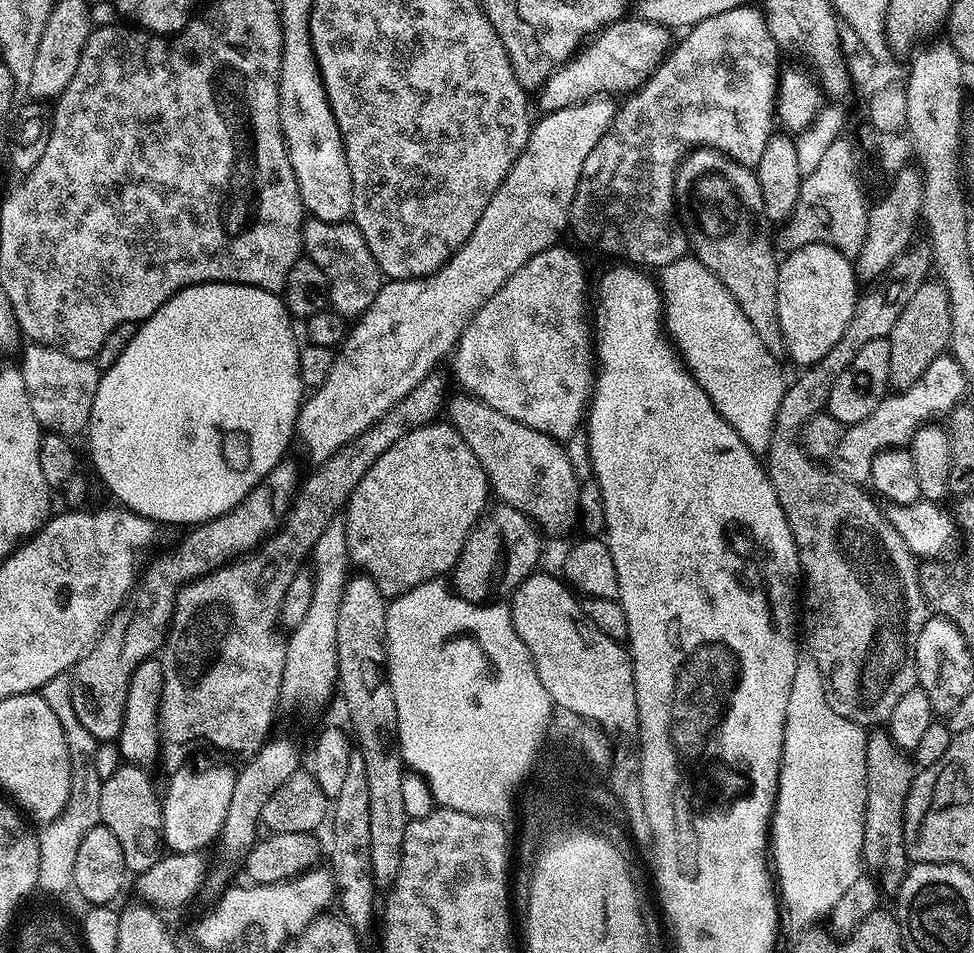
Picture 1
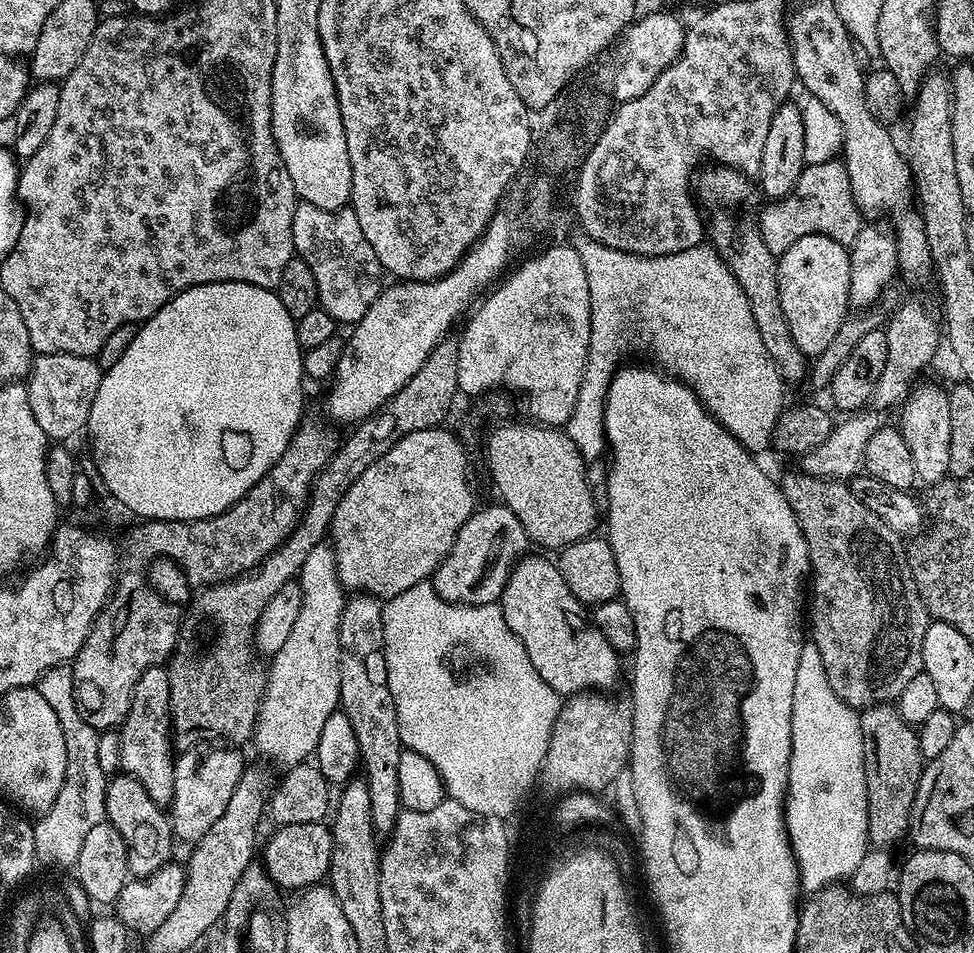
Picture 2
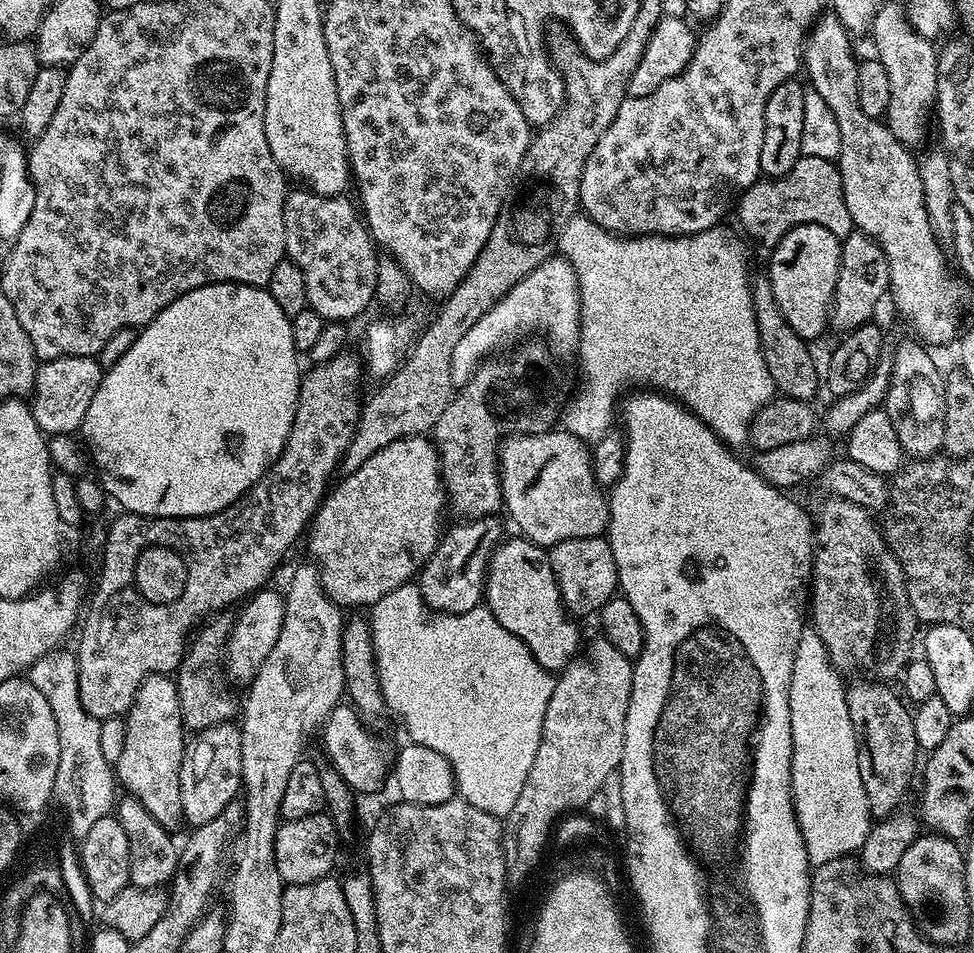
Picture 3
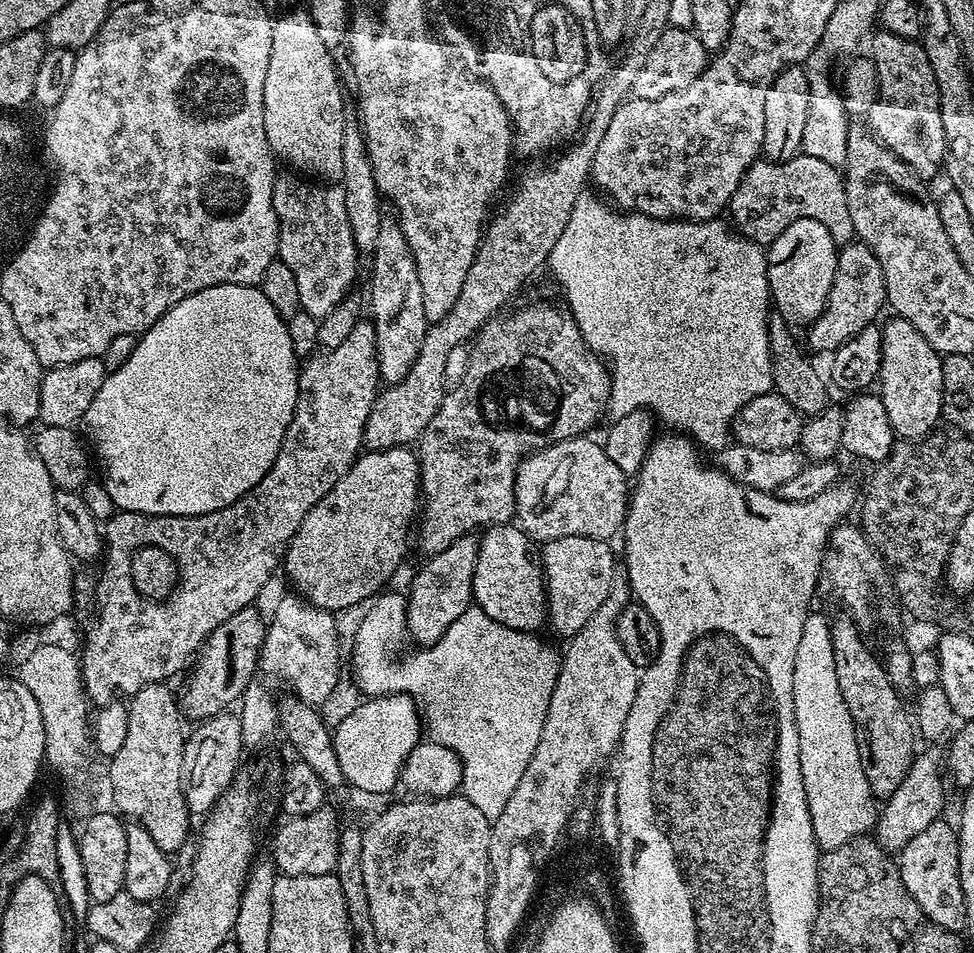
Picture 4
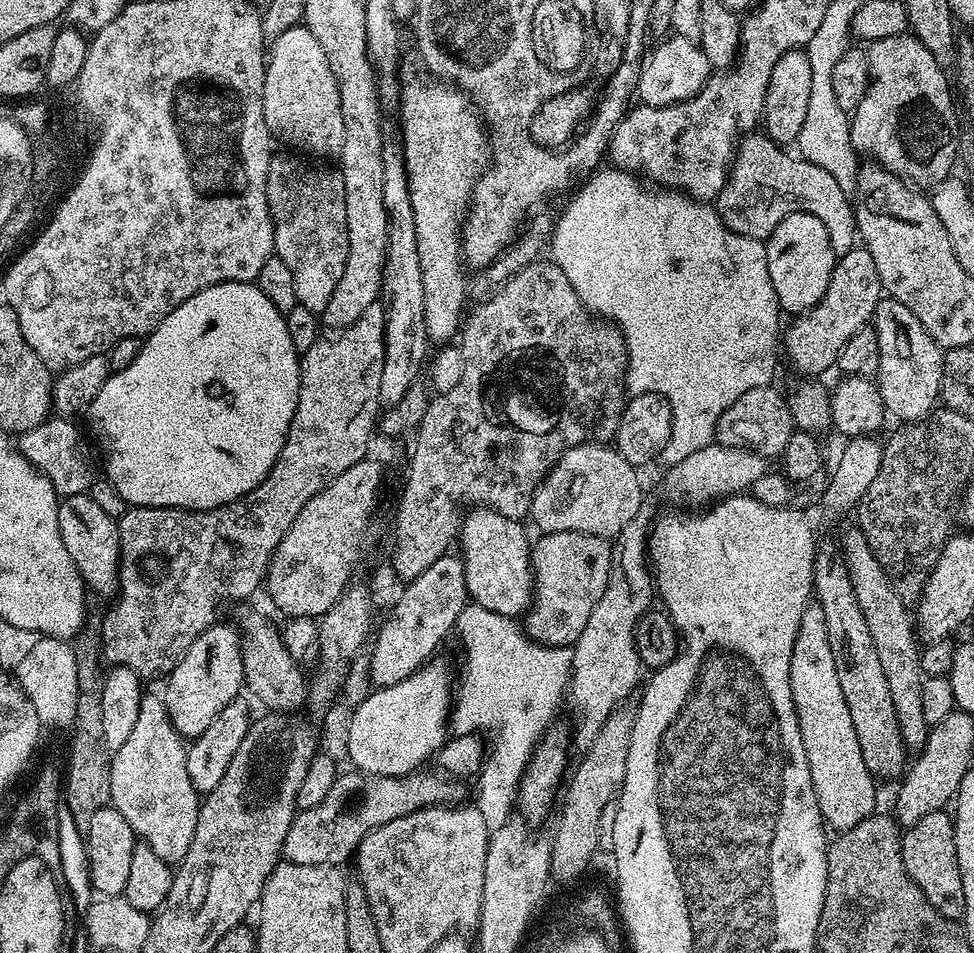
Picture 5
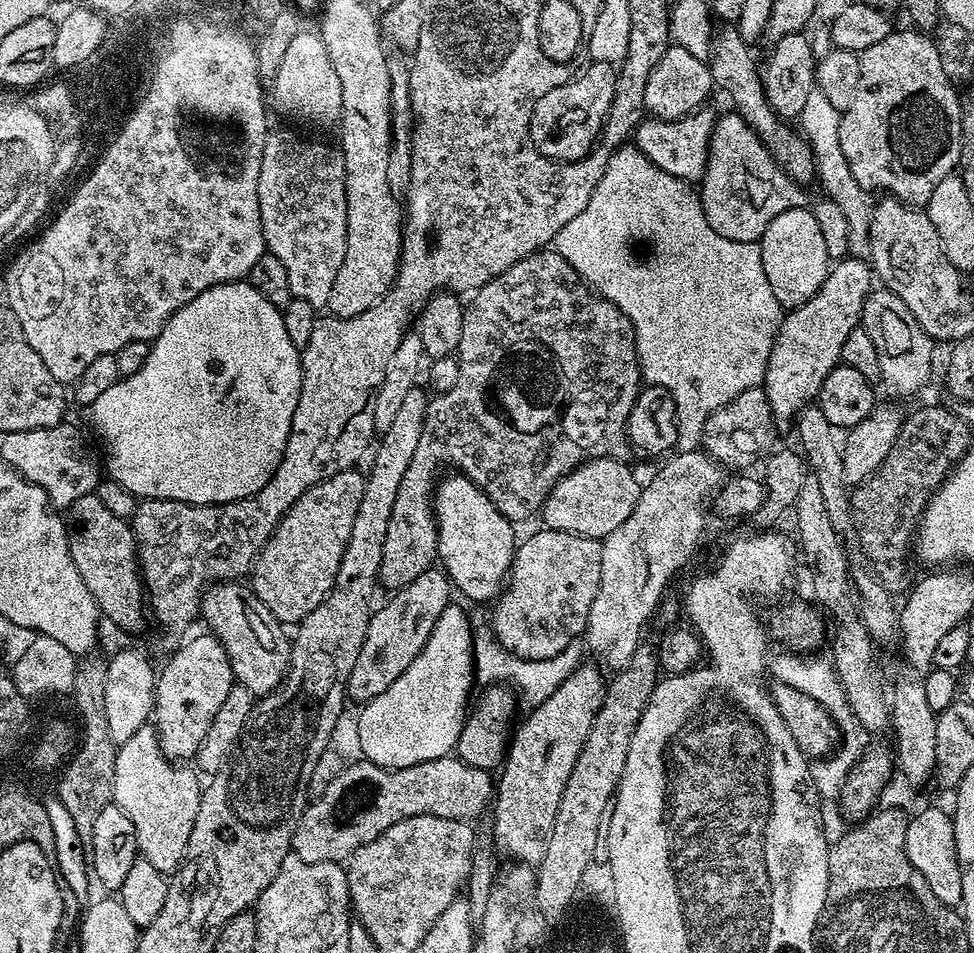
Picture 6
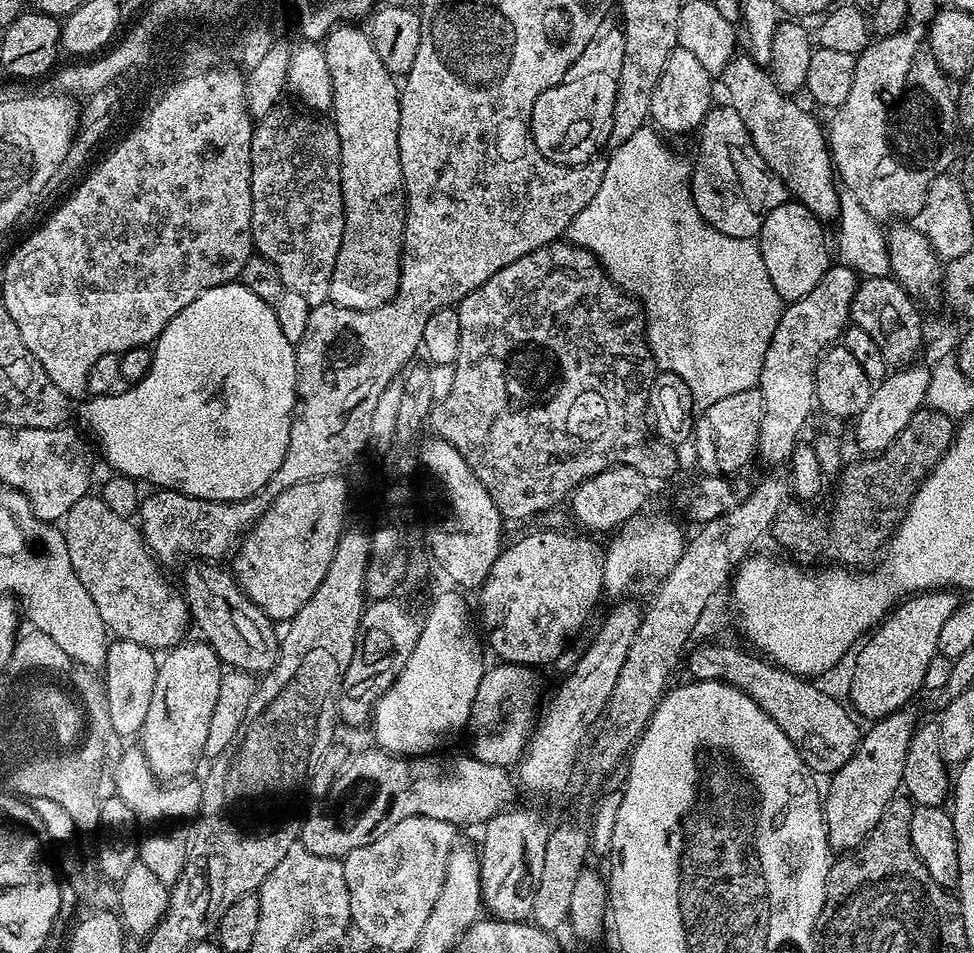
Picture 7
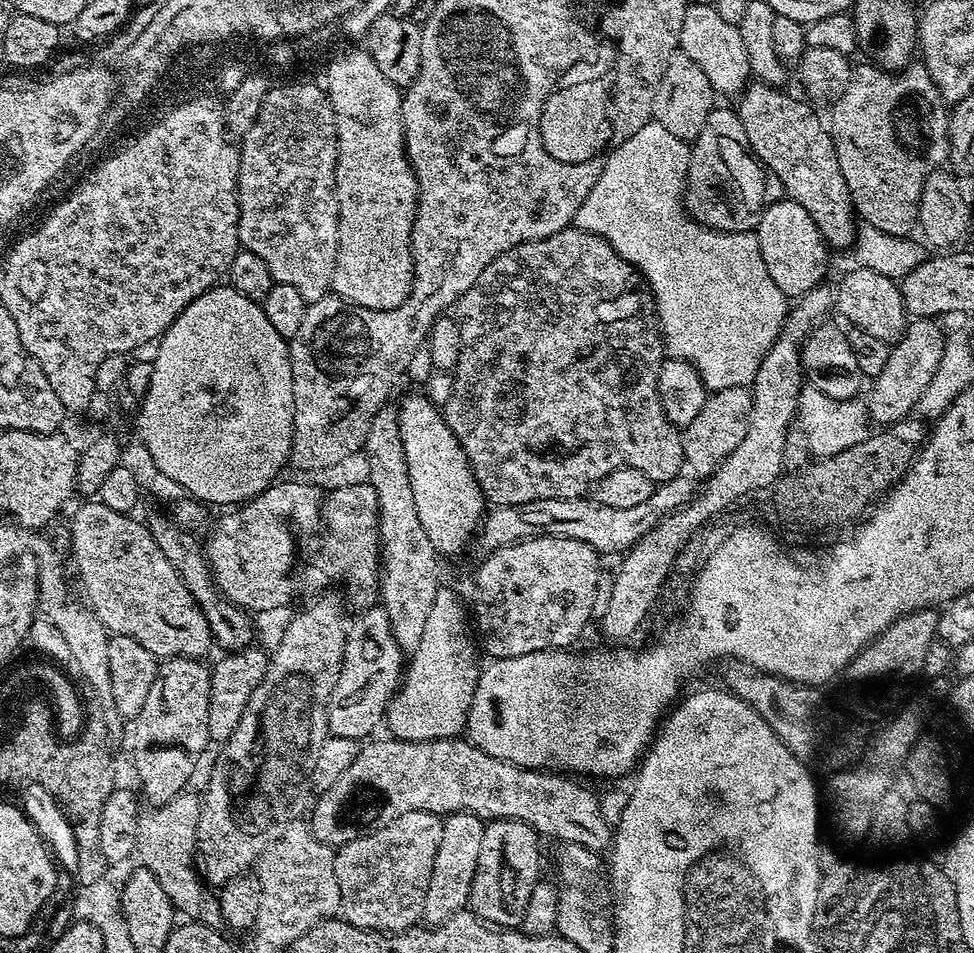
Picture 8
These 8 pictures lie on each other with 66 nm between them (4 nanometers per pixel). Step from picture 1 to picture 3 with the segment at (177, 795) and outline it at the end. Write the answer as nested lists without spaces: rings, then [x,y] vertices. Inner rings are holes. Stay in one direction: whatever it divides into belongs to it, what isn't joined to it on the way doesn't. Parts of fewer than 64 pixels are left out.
[[[235,723],[215,724],[209,728],[204,728],[201,732],[195,733],[185,743],[184,757],[182,758],[182,766],[180,767],[184,820],[187,823],[190,822],[189,825],[195,826],[218,818],[218,814],[222,814],[222,810],[226,810],[226,806],[233,803],[241,795],[243,778],[242,738],[240,737],[239,727]]]

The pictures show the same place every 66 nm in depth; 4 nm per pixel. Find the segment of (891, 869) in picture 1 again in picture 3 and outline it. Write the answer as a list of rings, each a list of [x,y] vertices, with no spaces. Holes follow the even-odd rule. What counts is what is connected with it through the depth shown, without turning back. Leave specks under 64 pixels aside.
[[[860,678],[857,684],[849,683],[846,691],[848,693],[848,709],[850,710],[850,722],[856,731],[856,740],[860,743],[858,750],[858,770],[862,770],[862,786],[866,786],[866,802],[870,806],[873,817],[877,821],[884,820],[893,815],[896,808],[904,800],[908,787],[912,784],[912,775],[917,775],[916,755],[921,751],[918,742],[914,738],[914,722],[909,705],[899,695],[891,692],[887,683],[875,678]]]

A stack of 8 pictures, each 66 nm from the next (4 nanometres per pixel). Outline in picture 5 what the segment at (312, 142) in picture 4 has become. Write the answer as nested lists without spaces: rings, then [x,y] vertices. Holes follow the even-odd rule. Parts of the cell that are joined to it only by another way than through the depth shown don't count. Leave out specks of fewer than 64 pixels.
[[[302,24],[286,30],[272,42],[265,65],[263,116],[275,137],[302,150],[336,156],[344,148],[345,120],[337,80],[321,43]]]

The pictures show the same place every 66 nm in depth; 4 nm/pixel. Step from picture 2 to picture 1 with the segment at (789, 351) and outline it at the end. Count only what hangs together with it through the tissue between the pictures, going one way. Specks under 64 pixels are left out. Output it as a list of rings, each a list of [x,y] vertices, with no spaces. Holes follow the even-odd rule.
[[[697,148],[684,157],[684,161],[676,170],[674,200],[679,207],[680,204],[684,207],[681,212],[679,209],[678,216],[679,219],[680,216],[684,219],[682,227],[688,236],[691,255],[710,269],[726,286],[726,290],[730,290],[742,314],[750,318],[750,326],[754,326],[758,338],[764,340],[770,354],[777,358],[783,357],[786,349],[782,326],[778,322],[778,256],[772,253],[773,237],[771,240],[764,229],[766,217],[762,190],[758,186],[755,171],[749,165],[739,164],[737,160],[716,148]]]

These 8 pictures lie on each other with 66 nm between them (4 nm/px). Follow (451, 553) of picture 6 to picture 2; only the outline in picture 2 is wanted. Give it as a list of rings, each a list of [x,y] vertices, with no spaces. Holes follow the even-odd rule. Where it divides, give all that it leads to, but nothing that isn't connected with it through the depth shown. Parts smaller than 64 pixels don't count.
[[[526,554],[517,561],[498,601],[500,609],[504,611],[506,626],[510,626],[522,646],[526,646],[526,654],[530,654],[534,670],[542,674],[542,682],[553,688],[557,696],[567,698],[577,692],[614,687],[620,676],[621,653],[616,652],[614,646],[610,646],[610,642],[606,642],[606,638],[596,629],[596,625],[586,615],[585,605],[573,594],[570,586],[566,586],[566,578],[562,578],[559,567],[553,561],[551,564],[544,556],[532,555]]]

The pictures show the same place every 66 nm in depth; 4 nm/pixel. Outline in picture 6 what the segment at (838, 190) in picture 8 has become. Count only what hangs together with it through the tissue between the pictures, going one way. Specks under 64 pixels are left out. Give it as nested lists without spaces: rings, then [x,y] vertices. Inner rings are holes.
[[[724,26],[712,37],[712,50],[710,53],[710,67],[712,69],[712,83],[717,89],[725,88],[732,99],[731,107],[749,124],[758,134],[758,138],[770,150],[770,154],[778,162],[778,166],[786,175],[798,184],[811,185],[812,180],[817,179],[815,156],[811,146],[807,143],[795,127],[790,126],[789,121],[777,114],[766,96],[761,69],[758,60],[752,57],[753,49],[738,34],[734,26]]]

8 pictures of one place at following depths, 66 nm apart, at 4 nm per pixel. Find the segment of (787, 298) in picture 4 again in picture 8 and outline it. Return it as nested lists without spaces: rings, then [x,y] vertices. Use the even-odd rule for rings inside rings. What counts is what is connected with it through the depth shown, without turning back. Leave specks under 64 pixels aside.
[[[781,198],[767,205],[760,216],[760,225],[754,229],[758,246],[762,250],[762,262],[774,280],[774,286],[787,298],[805,296],[810,290],[825,283],[824,275],[828,272],[828,255],[830,249],[825,244],[814,218],[806,214],[798,202]]]

